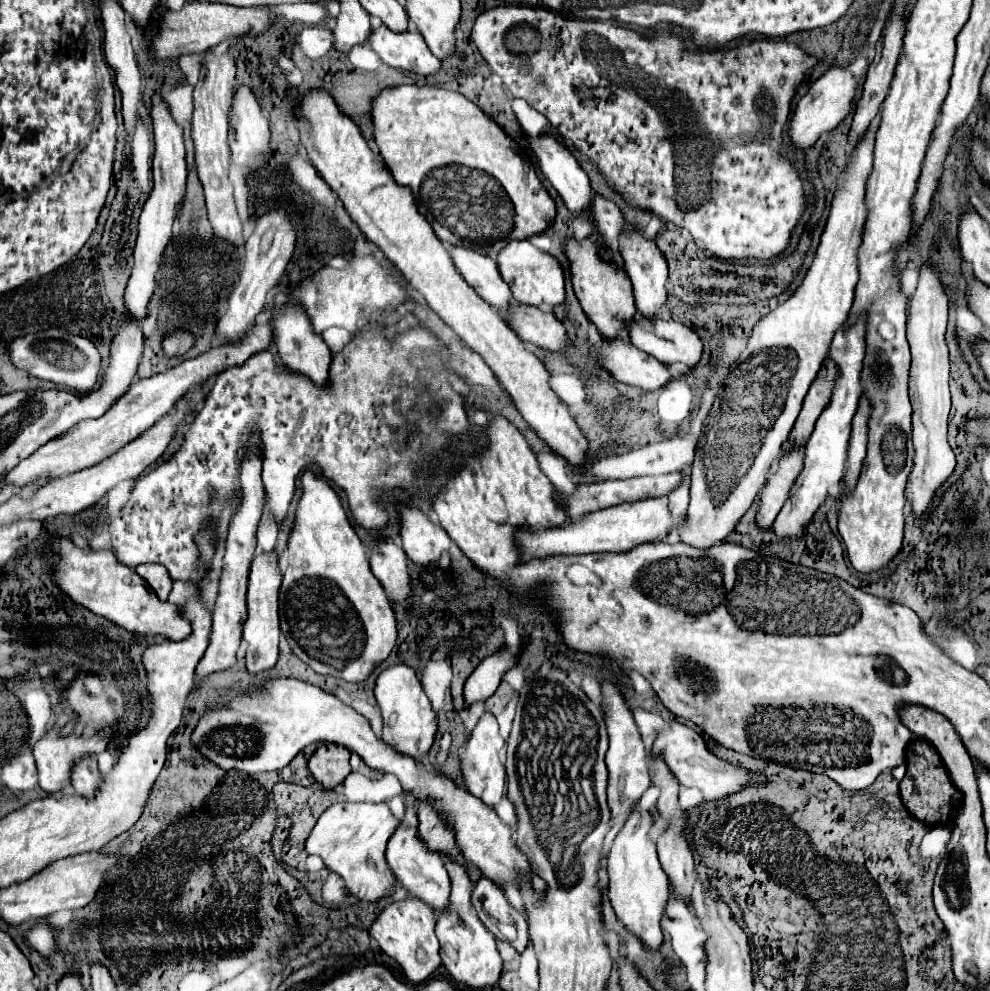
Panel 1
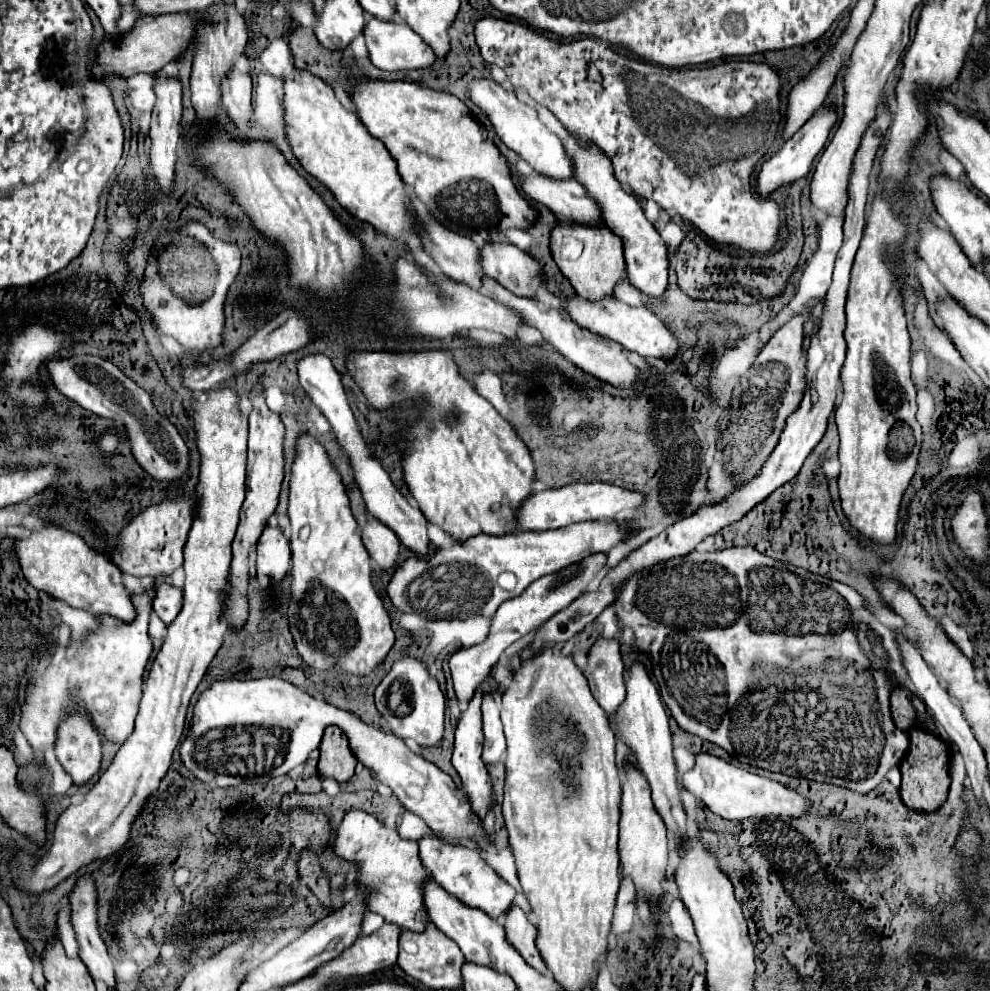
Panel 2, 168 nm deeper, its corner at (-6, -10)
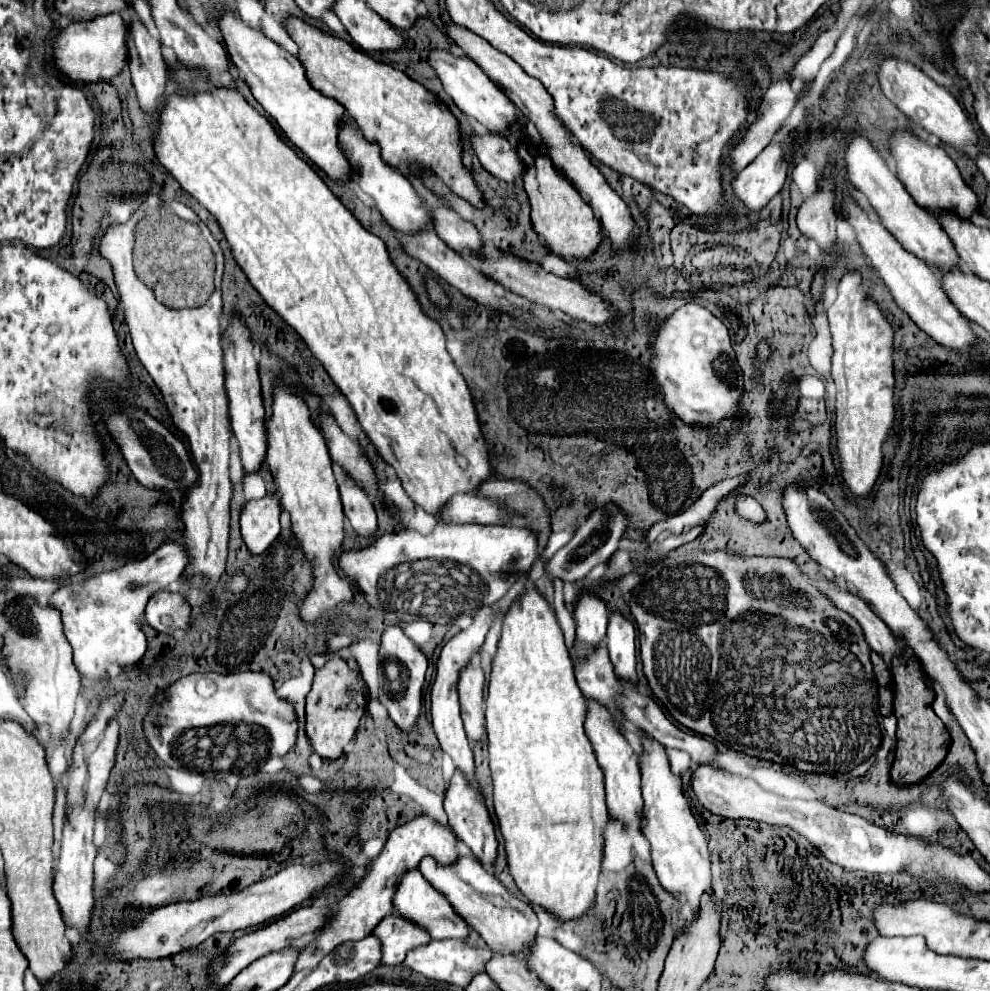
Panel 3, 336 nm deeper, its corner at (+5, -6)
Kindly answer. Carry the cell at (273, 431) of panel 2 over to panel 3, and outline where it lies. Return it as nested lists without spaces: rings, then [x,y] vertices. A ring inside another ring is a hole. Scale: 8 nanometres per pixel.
[[[231,319],[229,327],[223,333],[223,353],[225,353],[225,387],[229,395],[229,413],[231,427],[239,441],[239,457],[245,475],[259,473],[267,457],[267,427],[265,427],[265,405],[261,395],[261,381],[257,373],[257,359],[253,355],[253,343],[247,339],[247,327],[239,319]]]

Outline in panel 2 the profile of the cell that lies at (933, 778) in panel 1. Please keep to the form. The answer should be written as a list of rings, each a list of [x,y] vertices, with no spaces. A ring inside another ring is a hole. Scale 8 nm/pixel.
[[[914,729],[908,731],[910,735],[910,747],[900,763],[902,773],[902,787],[900,795],[902,801],[916,811],[936,811],[940,807],[940,785],[950,785],[950,747],[942,739],[934,737],[928,731]]]

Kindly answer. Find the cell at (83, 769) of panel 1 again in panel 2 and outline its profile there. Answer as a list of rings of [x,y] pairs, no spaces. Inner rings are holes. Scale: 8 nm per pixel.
[[[74,711],[74,715],[66,715],[66,719],[58,723],[54,747],[58,761],[72,775],[76,785],[86,783],[100,769],[100,733],[84,711]]]

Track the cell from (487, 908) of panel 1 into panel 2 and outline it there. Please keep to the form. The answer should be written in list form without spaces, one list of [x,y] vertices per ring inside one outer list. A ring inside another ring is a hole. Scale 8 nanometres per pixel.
[[[514,905],[504,917],[504,929],[508,941],[520,951],[524,961],[534,969],[538,969],[540,973],[548,973],[548,967],[536,947],[536,937],[538,937],[536,927],[526,919],[524,911],[518,905]]]

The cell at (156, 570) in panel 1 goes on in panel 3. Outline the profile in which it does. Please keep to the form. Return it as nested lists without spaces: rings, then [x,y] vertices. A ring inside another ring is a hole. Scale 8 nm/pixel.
[[[157,591],[145,607],[147,623],[159,633],[171,635],[177,627],[189,627],[191,607],[177,591]]]

